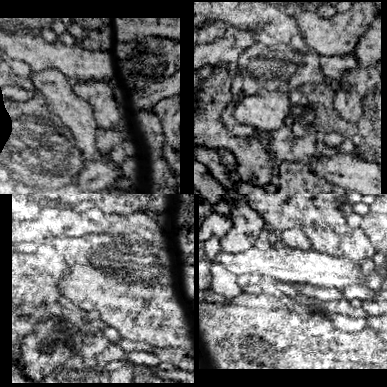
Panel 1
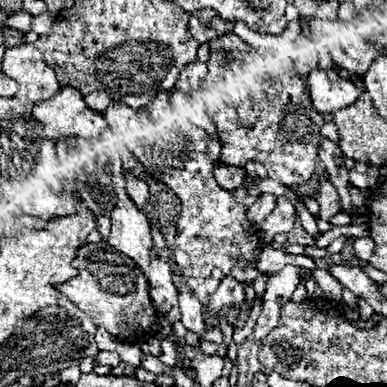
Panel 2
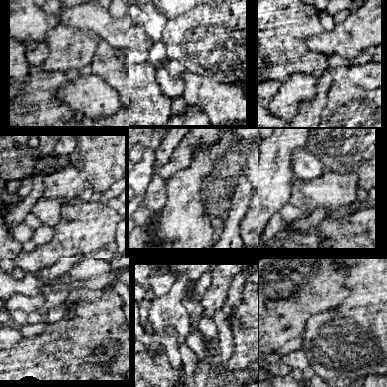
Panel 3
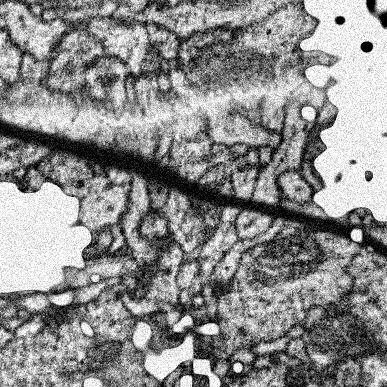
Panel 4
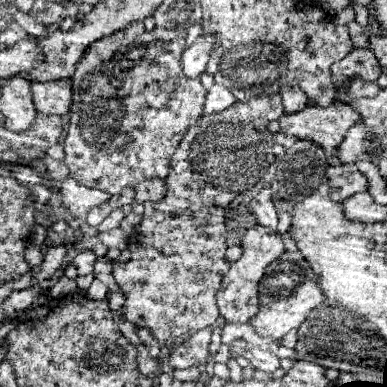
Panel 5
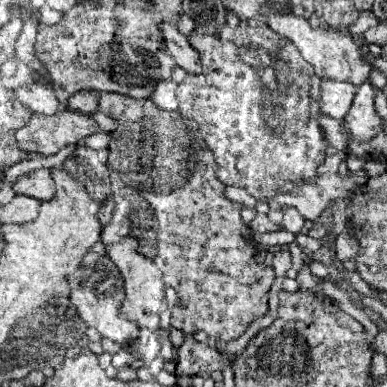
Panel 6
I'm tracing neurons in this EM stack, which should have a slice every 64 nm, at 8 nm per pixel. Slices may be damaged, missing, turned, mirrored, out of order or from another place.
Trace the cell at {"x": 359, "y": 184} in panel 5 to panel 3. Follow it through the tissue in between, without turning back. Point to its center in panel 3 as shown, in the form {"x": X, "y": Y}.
{"x": 305, "y": 167}

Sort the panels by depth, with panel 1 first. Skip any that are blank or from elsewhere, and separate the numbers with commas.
1, 4, 3, 2, 5, 6

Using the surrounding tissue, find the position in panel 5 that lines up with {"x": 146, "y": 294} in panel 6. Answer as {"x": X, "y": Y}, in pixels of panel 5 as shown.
{"x": 240, "y": 294}

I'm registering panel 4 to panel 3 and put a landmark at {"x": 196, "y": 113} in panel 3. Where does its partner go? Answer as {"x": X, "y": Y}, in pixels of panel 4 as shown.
{"x": 191, "y": 138}

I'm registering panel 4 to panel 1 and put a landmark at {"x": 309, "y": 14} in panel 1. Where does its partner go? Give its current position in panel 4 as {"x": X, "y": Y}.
{"x": 67, "y": 18}

